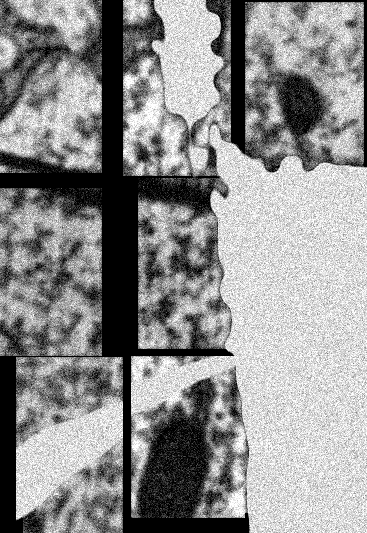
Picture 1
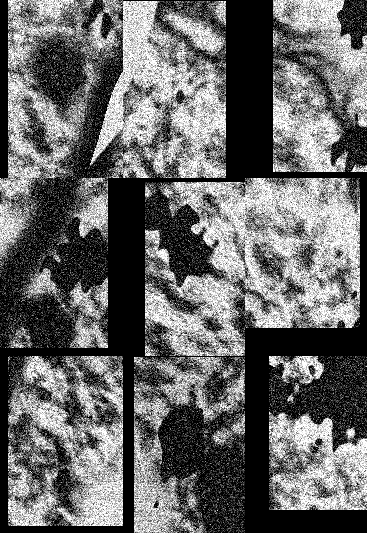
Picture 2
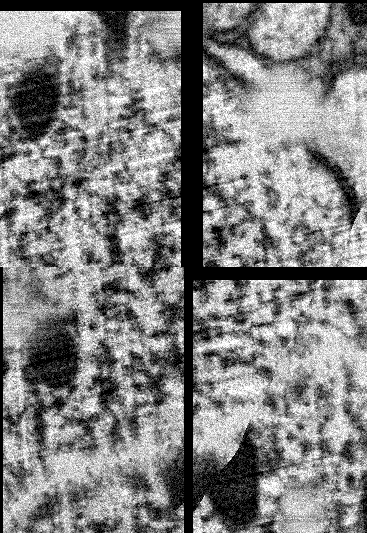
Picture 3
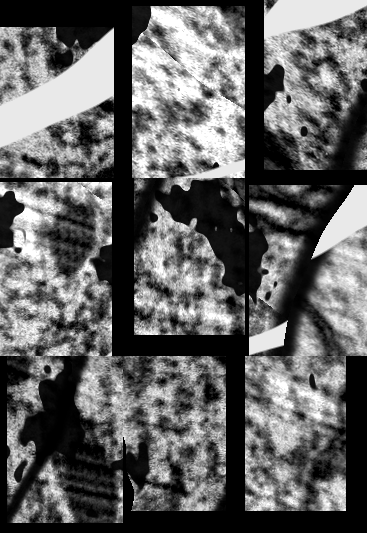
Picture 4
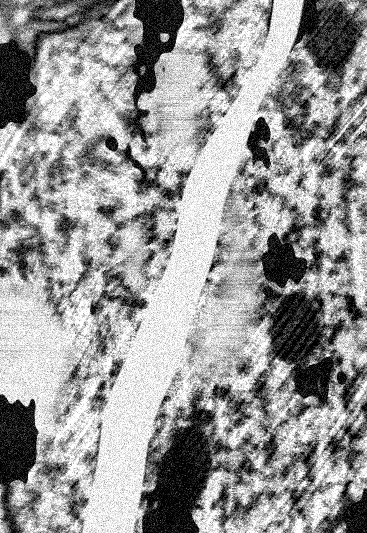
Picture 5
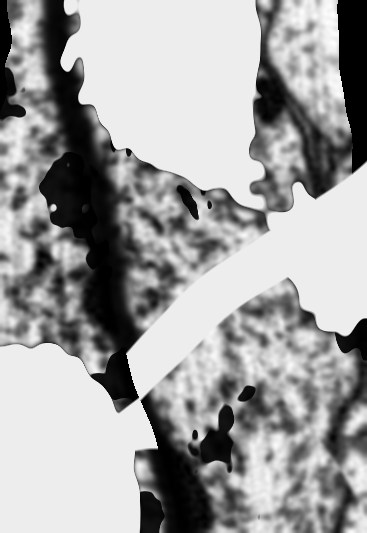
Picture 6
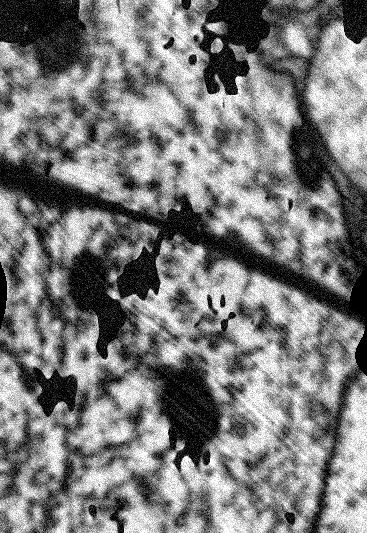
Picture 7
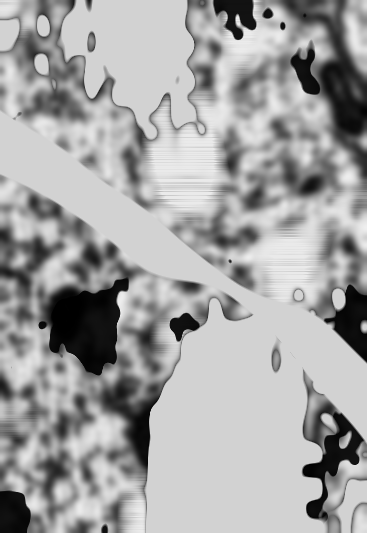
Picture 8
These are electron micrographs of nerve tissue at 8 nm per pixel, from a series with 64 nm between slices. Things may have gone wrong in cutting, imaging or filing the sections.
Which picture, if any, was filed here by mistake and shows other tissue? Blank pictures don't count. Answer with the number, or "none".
none

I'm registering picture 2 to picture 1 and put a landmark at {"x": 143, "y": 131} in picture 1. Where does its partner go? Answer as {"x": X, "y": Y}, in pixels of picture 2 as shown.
{"x": 165, "y": 105}

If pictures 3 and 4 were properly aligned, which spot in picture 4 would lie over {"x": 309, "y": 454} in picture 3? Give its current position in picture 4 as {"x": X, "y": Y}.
{"x": 258, "y": 462}

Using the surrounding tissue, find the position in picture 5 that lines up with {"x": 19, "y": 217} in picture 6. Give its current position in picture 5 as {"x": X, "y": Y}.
{"x": 361, "y": 244}

